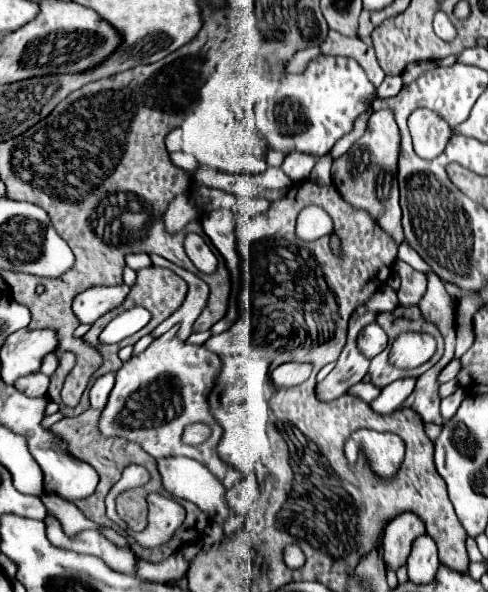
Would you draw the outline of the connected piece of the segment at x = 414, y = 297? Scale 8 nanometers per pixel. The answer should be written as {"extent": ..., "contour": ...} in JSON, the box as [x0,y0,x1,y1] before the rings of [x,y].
{"extent":[394,260,428,306],"contour":[[[396,260],[394,270],[402,278],[402,286],[398,290],[400,306],[416,306],[426,292],[426,282],[428,282],[426,274],[414,270],[412,266],[408,266],[402,260]]]}

